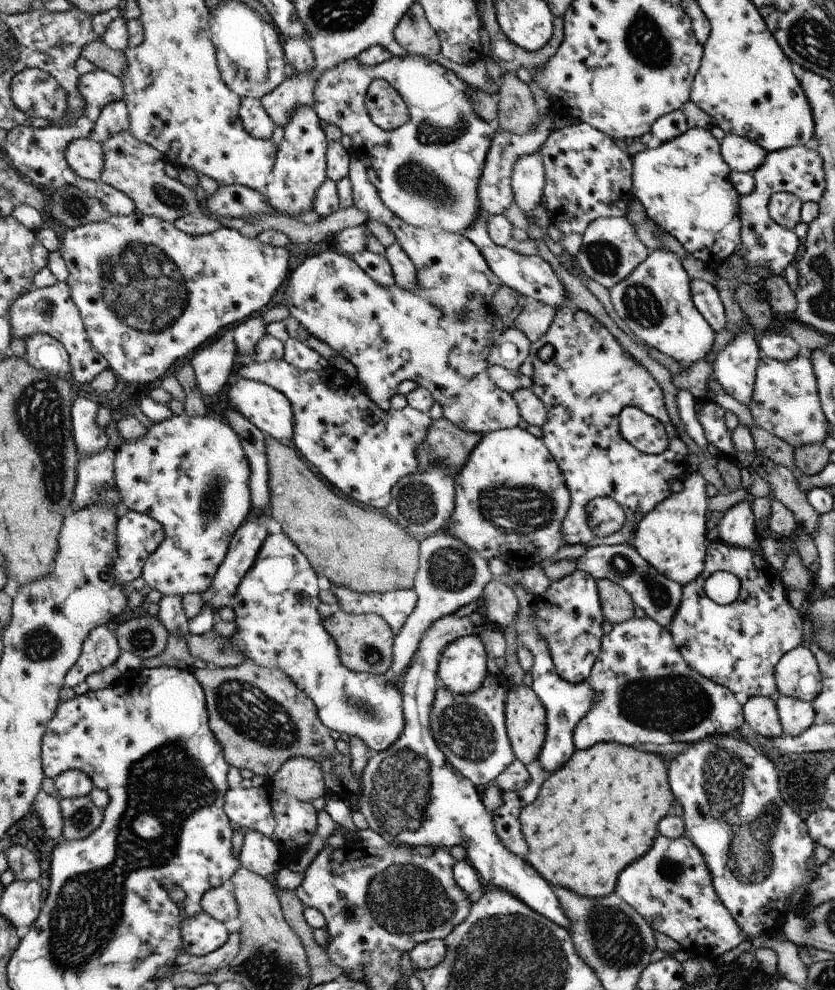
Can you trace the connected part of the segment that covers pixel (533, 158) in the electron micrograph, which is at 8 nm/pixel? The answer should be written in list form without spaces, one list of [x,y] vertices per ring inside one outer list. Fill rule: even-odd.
[[[537,153],[521,156],[514,165],[511,176],[513,201],[529,219],[527,234],[530,239],[543,240],[544,230],[532,220],[534,208],[539,206],[540,196],[544,195],[545,170],[543,160]]]

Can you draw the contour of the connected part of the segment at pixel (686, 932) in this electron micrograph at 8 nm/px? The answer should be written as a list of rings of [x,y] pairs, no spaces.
[[[658,832],[650,850],[641,859],[632,863],[630,868],[626,867],[625,869],[626,872],[621,872],[622,880],[617,880],[614,891],[622,900],[633,905],[645,917],[653,930],[663,932],[678,942],[686,953],[694,957],[698,955],[704,955],[708,958],[711,956],[719,957],[724,952],[736,948],[746,939],[746,932],[742,930],[737,919],[726,908],[713,887],[712,873],[706,864],[704,854],[689,837],[670,839]]]

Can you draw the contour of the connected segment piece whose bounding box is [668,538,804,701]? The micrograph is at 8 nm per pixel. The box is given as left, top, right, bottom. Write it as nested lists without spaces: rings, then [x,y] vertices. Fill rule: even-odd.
[[[718,538],[710,543],[705,570],[692,583],[682,587],[682,596],[678,610],[675,610],[669,624],[669,631],[681,651],[685,661],[703,677],[727,688],[733,695],[746,694],[748,698],[768,697],[776,701],[781,693],[775,681],[775,666],[788,651],[802,645],[802,618],[790,606],[787,592],[784,592],[780,574],[765,559],[762,552],[756,552],[738,545],[730,545]],[[718,570],[727,570],[736,575],[740,581],[738,598],[729,605],[719,605],[710,600],[704,592],[704,583]]]

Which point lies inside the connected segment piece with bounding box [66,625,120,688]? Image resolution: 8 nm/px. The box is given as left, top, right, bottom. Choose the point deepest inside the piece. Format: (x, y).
(101, 648)

